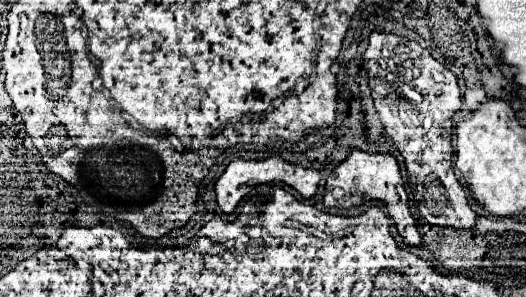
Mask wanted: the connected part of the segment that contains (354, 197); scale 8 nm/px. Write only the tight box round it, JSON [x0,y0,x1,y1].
[323,150,421,246]

